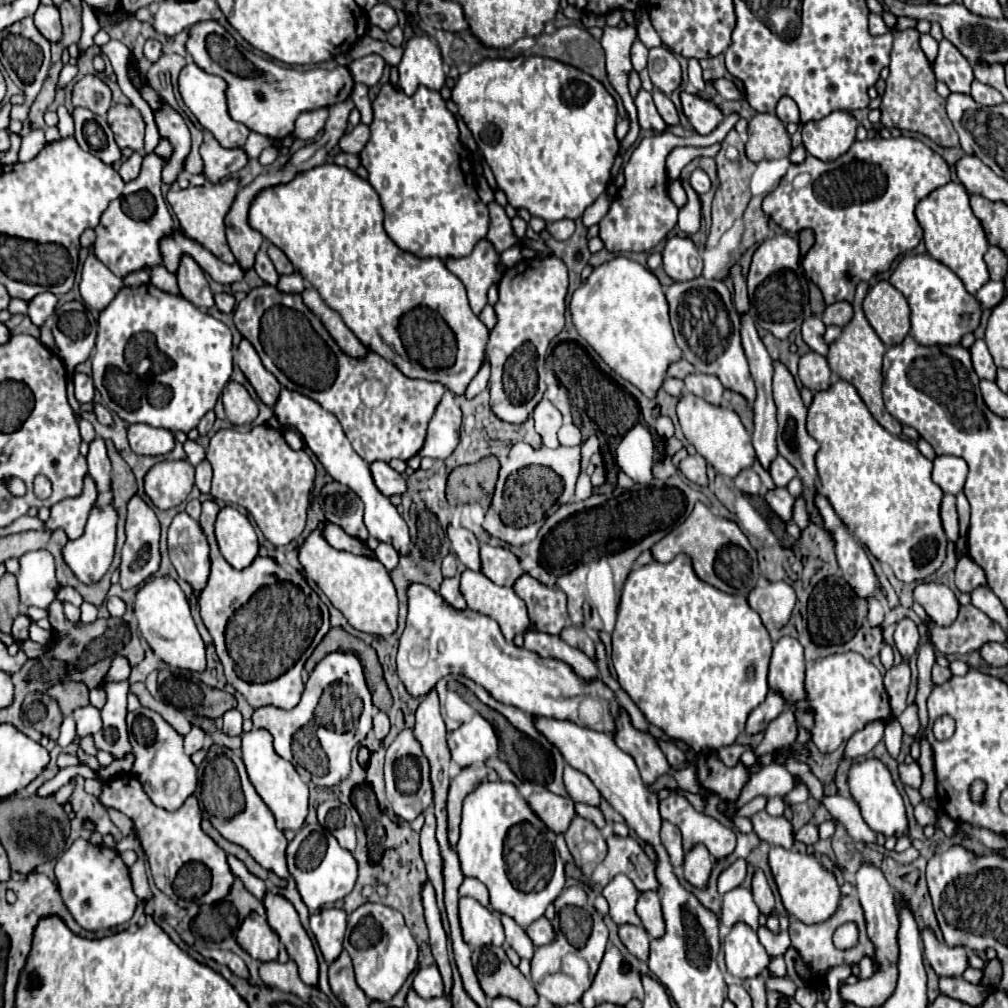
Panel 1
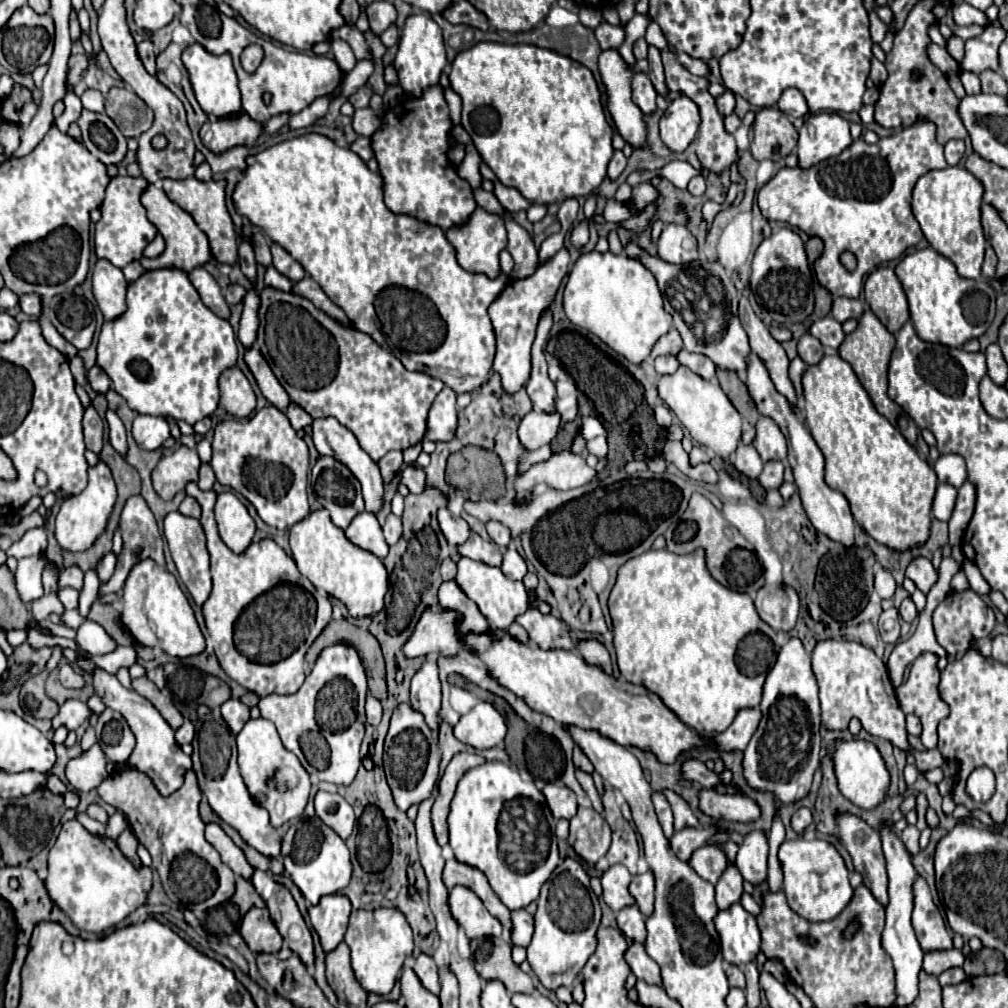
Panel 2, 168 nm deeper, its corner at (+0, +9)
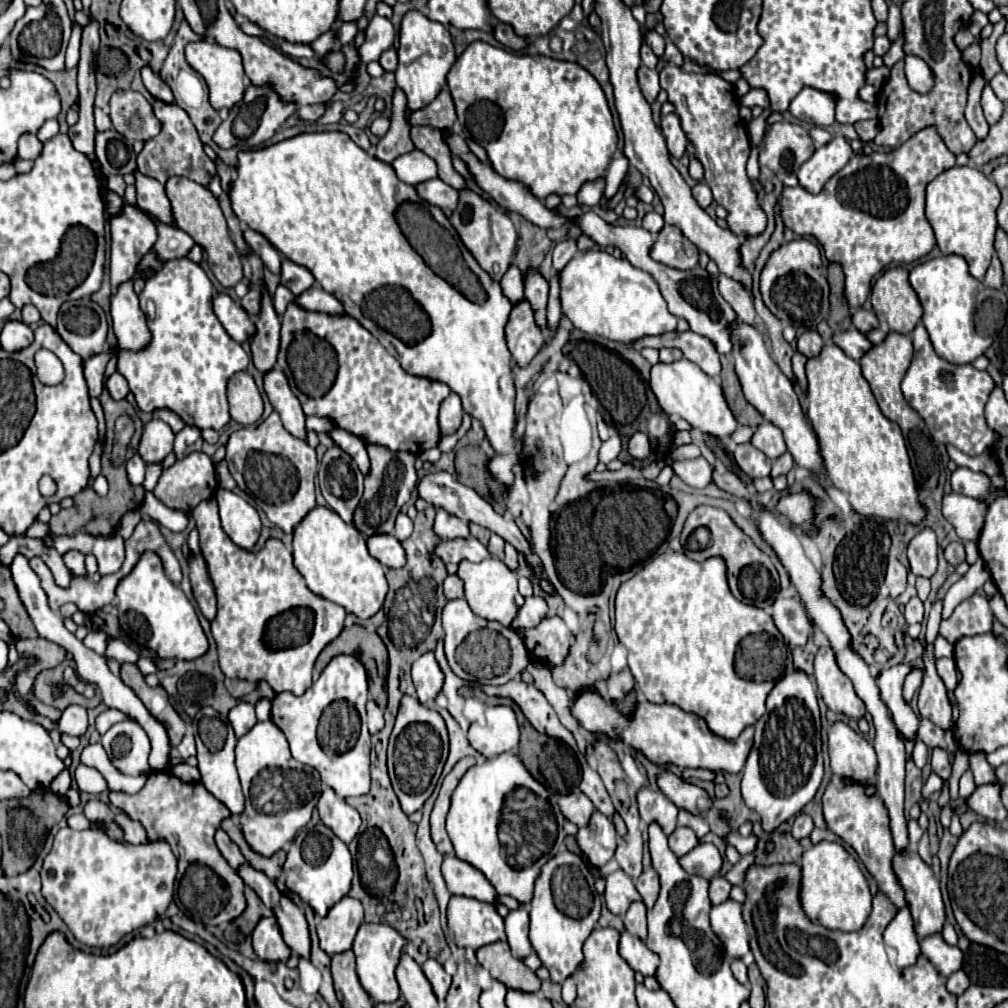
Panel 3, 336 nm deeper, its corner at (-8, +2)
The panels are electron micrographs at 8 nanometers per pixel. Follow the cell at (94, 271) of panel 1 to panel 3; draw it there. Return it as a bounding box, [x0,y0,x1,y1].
[111,279,151,351]

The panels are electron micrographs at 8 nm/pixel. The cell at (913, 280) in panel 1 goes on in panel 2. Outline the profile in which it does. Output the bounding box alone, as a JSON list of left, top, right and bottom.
[895,246,995,346]

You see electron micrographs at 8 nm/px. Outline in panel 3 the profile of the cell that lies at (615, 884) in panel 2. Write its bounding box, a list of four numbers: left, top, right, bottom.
[603,869,641,915]

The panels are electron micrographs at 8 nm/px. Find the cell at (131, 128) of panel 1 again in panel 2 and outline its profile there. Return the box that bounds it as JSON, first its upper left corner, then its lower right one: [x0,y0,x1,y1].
[105,88,153,138]

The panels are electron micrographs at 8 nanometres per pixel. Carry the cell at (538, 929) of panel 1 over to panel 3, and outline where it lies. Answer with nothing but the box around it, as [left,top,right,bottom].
[505,905,533,959]

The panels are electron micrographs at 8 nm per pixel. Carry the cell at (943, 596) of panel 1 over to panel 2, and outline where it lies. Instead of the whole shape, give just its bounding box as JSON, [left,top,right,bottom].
[905,558,937,594]

